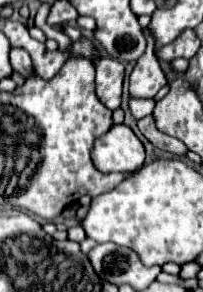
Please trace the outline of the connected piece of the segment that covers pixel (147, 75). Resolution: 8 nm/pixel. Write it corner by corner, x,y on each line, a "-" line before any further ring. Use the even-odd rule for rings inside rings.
148,28
143,32
147,46
130,74
130,94
136,98
154,98
158,90
166,84
166,76
158,60
154,58
154,36

